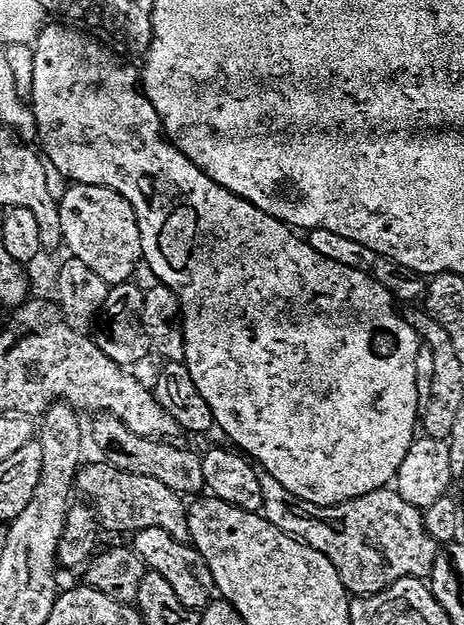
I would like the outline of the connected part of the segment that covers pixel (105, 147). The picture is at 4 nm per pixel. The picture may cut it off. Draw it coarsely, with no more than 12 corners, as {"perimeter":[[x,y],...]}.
{"perimeter":[[50,21],[41,154],[132,205],[217,430],[316,505],[387,486],[420,340]]}

